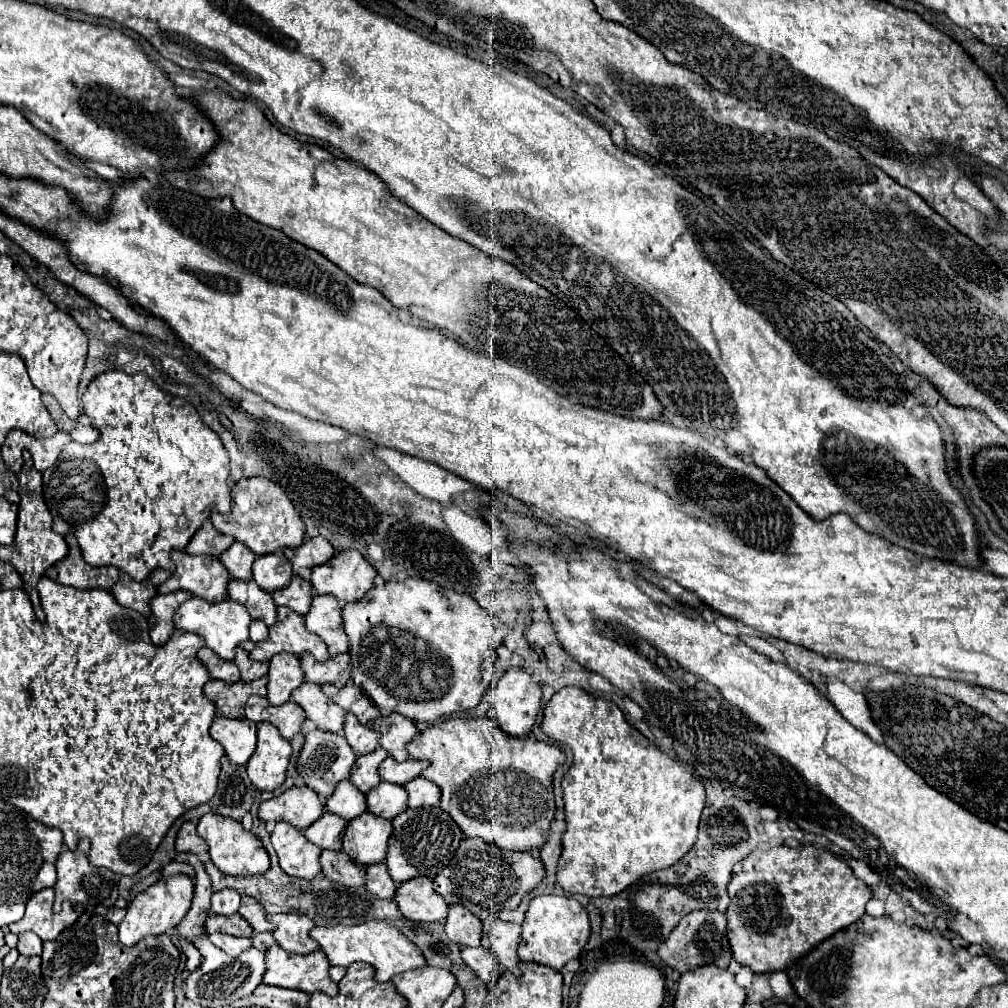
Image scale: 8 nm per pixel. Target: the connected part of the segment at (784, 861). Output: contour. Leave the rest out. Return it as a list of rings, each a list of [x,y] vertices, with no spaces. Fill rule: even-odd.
[[[777,846],[767,852],[755,850],[741,860],[741,870],[733,874],[729,882],[729,898],[731,902],[725,916],[729,920],[727,938],[733,958],[753,974],[771,974],[777,970],[787,970],[793,962],[811,952],[811,948],[841,928],[857,922],[865,914],[865,904],[871,898],[871,890],[859,878],[855,878],[845,860],[825,848],[817,848],[817,860],[811,860],[805,858],[803,846]]]

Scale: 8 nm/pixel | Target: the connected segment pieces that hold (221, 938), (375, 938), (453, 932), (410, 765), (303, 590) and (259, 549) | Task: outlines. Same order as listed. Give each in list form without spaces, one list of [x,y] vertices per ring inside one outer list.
[[[209,934],[209,940],[217,946],[217,948],[221,948],[223,952],[227,952],[229,956],[239,956],[243,950],[247,950],[249,946],[251,946],[251,940],[249,938],[235,938],[235,936],[225,936],[225,934]]]
[[[371,920],[355,926],[331,926],[331,928],[315,926],[309,934],[313,936],[313,940],[319,942],[321,950],[329,958],[329,964],[347,968],[353,962],[367,962],[375,968],[377,982],[387,982],[395,974],[425,966],[425,958],[421,950],[403,932],[399,932],[395,926],[383,920]]]
[[[461,904],[449,906],[449,914],[447,914],[447,922],[445,922],[445,934],[455,944],[481,946],[481,922]]]
[[[385,758],[379,766],[379,776],[385,782],[393,782],[393,784],[407,784],[409,780],[421,776],[421,772],[429,766],[429,762],[425,760],[405,760],[405,762],[397,762],[393,758]]]
[[[293,576],[289,586],[281,588],[281,590],[275,590],[271,596],[273,596],[277,606],[287,606],[287,608],[295,610],[297,614],[305,616],[311,608],[313,588],[311,588],[309,580],[305,580],[301,576]]]
[[[269,478],[239,480],[231,490],[231,510],[227,514],[213,512],[211,522],[221,534],[229,534],[243,542],[257,556],[279,552],[281,548],[297,548],[305,540],[305,524],[301,516],[293,508],[283,488]]]

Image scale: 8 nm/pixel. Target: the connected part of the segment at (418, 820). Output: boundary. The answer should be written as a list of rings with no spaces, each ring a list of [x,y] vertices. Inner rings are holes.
[[[439,806],[429,808],[407,808],[393,820],[393,834],[389,838],[389,852],[387,852],[387,868],[393,882],[401,884],[415,876],[435,878],[449,862],[459,842],[463,840],[463,832],[453,822],[453,818],[443,812]]]

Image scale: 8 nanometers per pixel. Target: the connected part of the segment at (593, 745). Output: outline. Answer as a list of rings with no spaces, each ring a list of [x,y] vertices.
[[[567,686],[553,694],[543,710],[541,730],[555,742],[567,744],[573,750],[573,766],[563,776],[565,822],[563,852],[557,868],[557,882],[567,894],[615,896],[645,874],[673,866],[683,858],[697,840],[697,826],[705,808],[703,782],[685,770],[671,756],[655,748],[635,726],[631,726],[623,712],[601,696],[589,694],[583,688]]]

